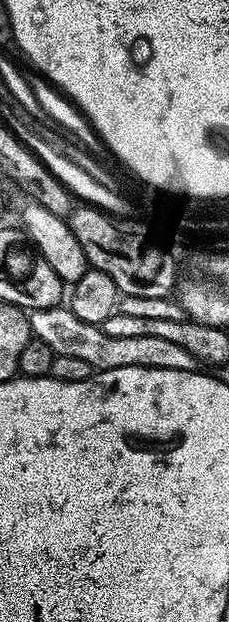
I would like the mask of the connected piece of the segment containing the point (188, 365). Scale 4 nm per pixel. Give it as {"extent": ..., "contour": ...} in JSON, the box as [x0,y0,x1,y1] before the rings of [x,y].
{"extent":[29,308,199,372],"contour":[[[69,308],[53,310],[33,310],[29,314],[31,333],[40,338],[56,354],[65,356],[81,356],[92,371],[112,370],[113,368],[165,368],[193,372],[199,370],[199,363],[193,352],[185,352],[181,344],[173,344],[173,340],[161,340],[161,336],[111,337],[103,331],[102,325],[85,323],[76,318]]]}

